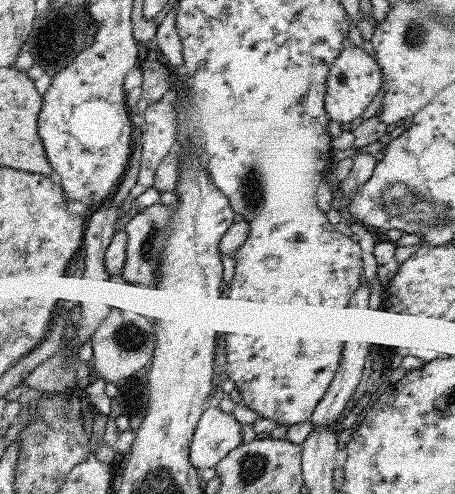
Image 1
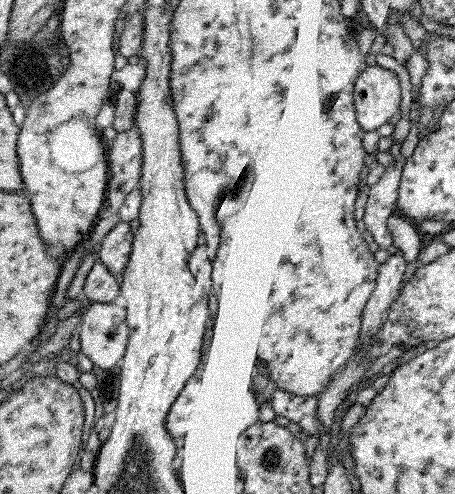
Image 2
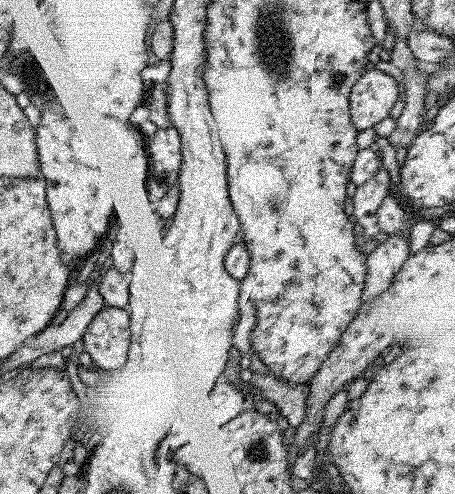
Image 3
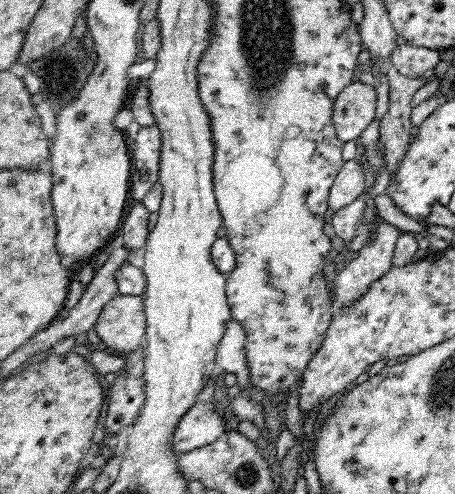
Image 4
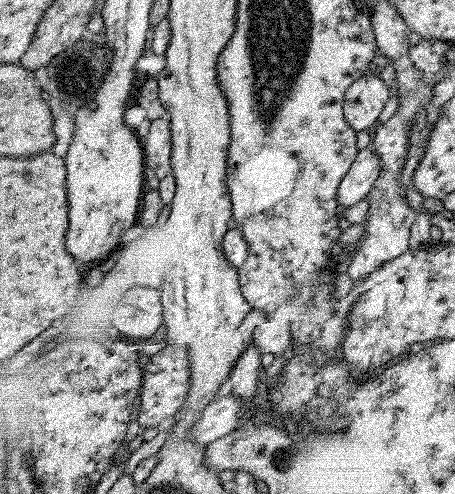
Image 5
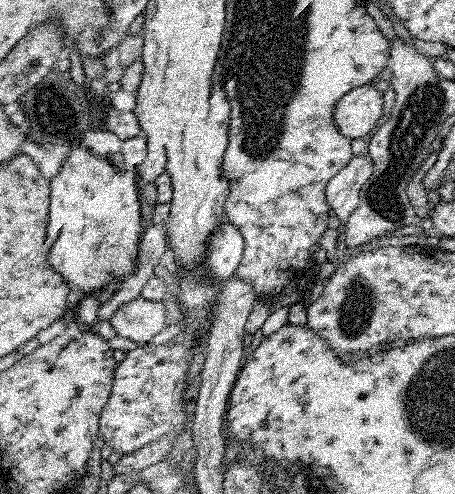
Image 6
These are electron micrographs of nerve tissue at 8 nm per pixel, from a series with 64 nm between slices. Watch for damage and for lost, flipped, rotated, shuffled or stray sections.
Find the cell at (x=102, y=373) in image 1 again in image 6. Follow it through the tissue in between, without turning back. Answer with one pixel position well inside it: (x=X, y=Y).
(x=139, y=321)

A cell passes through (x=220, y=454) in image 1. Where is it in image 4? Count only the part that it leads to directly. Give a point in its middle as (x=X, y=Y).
(x=203, y=425)

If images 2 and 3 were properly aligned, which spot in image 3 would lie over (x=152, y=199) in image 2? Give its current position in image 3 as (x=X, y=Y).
(x=194, y=194)

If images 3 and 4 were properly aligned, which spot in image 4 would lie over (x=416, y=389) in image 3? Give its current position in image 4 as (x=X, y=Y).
(x=398, y=403)

